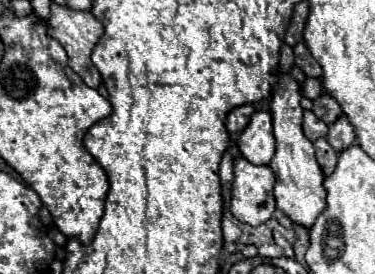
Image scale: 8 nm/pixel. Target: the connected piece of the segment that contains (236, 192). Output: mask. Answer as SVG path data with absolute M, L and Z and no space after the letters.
M243 156L235 160L235 180L231 188L231 214L249 226L265 224L273 218L275 176L269 166L255 166Z

